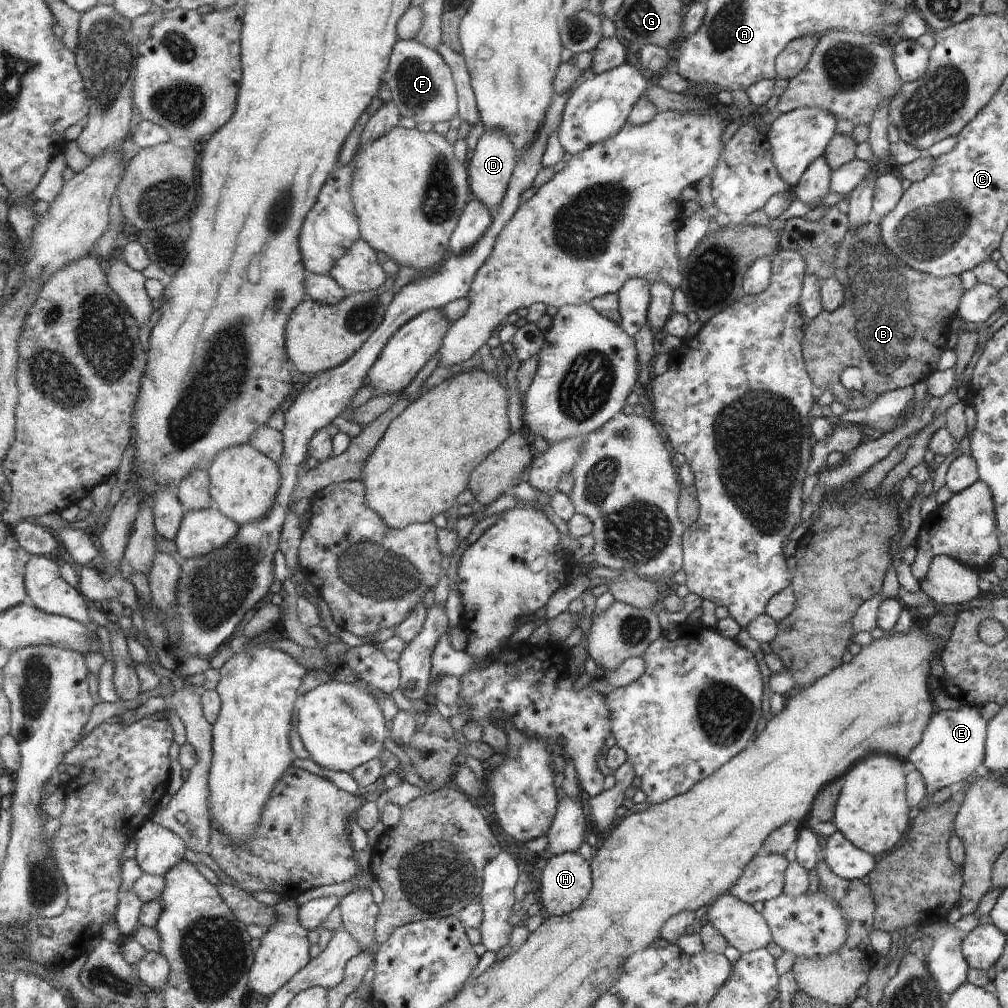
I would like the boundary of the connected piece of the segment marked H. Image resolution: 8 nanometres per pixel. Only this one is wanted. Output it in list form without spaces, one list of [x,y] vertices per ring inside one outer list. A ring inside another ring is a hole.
[[[569,852],[558,856],[545,856],[542,862],[543,875],[541,877],[541,898],[543,905],[554,917],[566,916],[582,908],[592,889],[595,888],[595,877],[592,863],[580,852]]]

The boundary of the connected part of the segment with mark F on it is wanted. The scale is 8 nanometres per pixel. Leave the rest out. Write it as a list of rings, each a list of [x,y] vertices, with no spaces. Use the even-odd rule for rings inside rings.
[[[400,39],[395,48],[390,68],[385,75],[385,84],[392,88],[393,101],[400,106],[402,116],[404,118],[413,118],[418,124],[430,122],[434,126],[454,120],[456,115],[459,115],[459,90],[455,81],[454,71],[441,52],[416,39]]]

